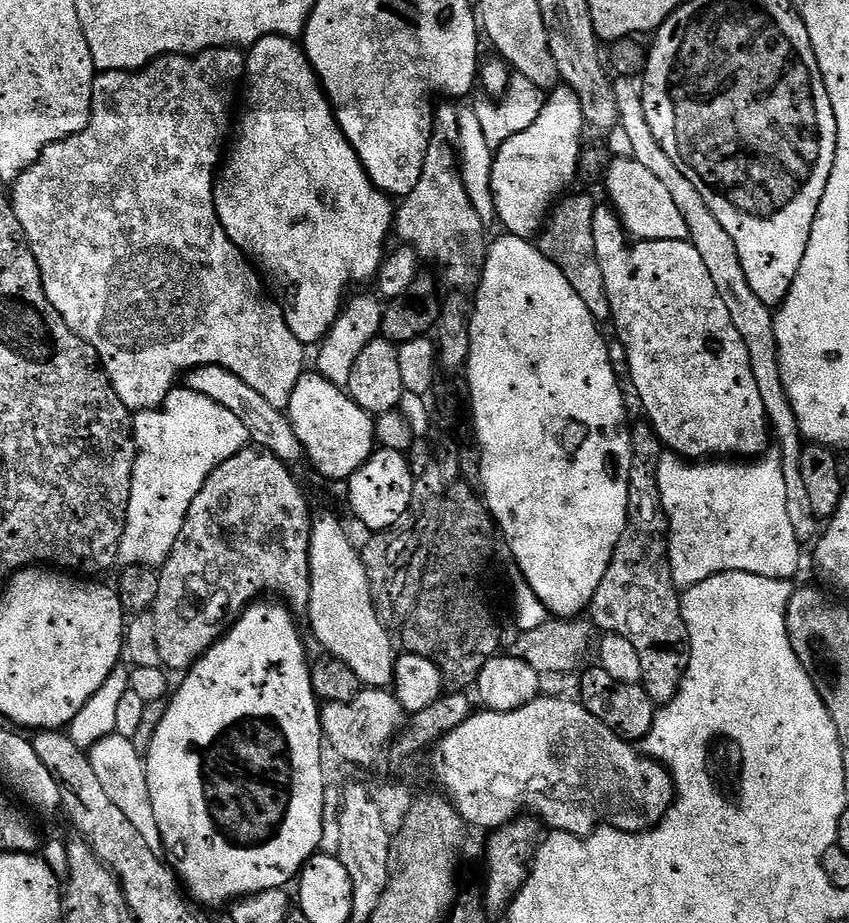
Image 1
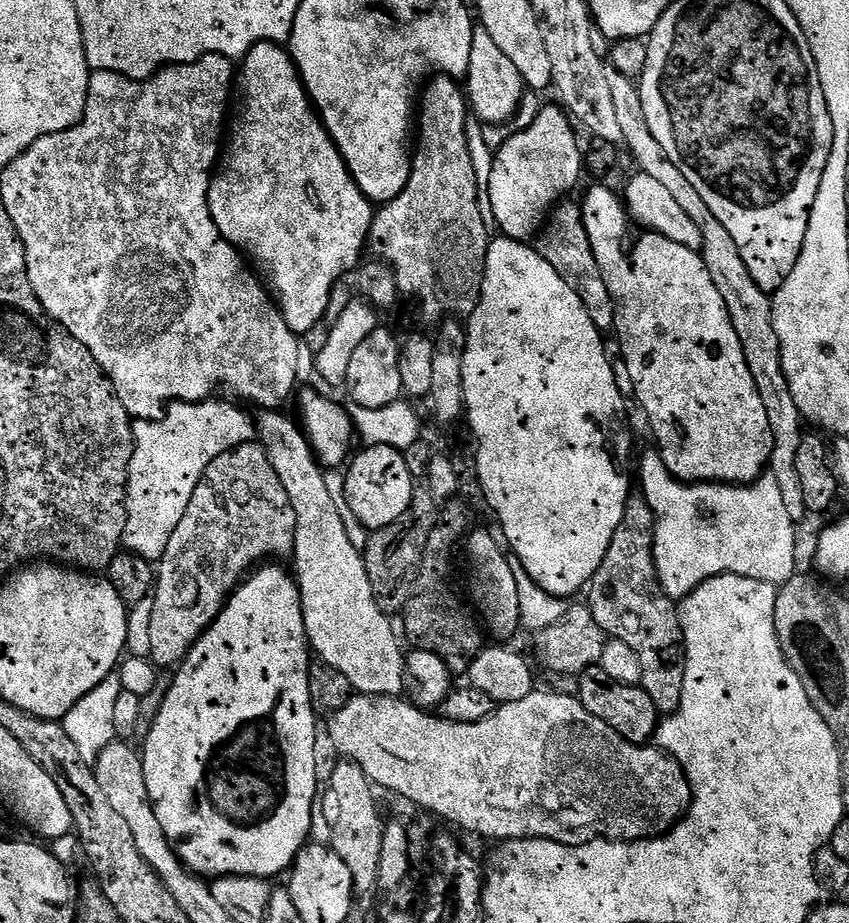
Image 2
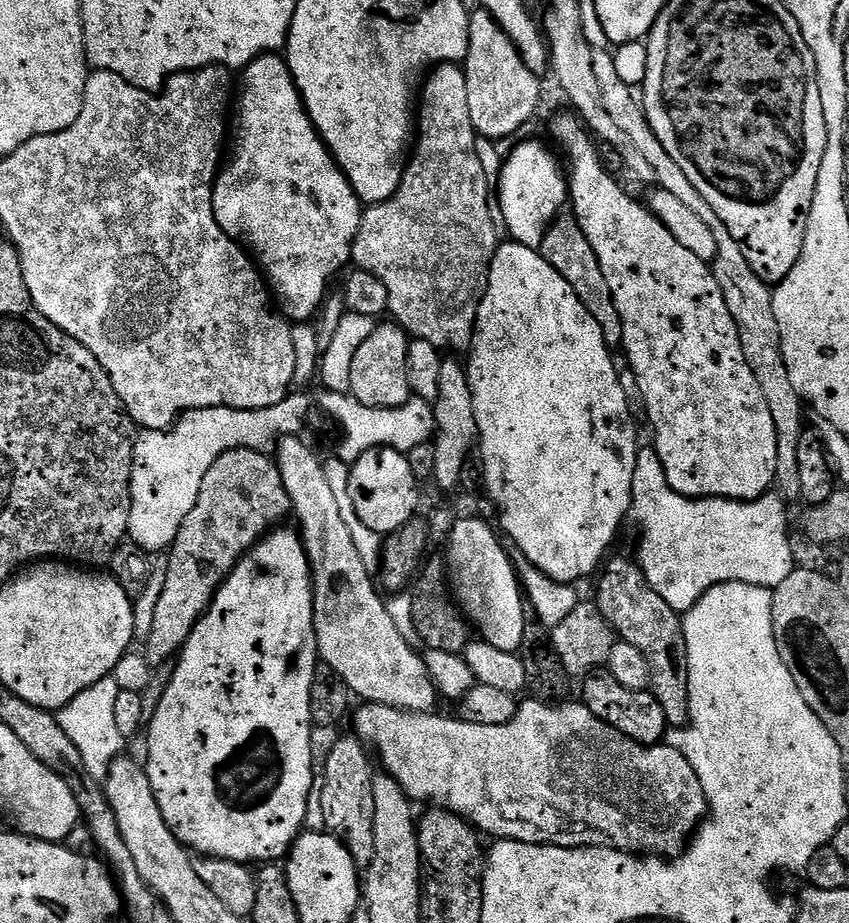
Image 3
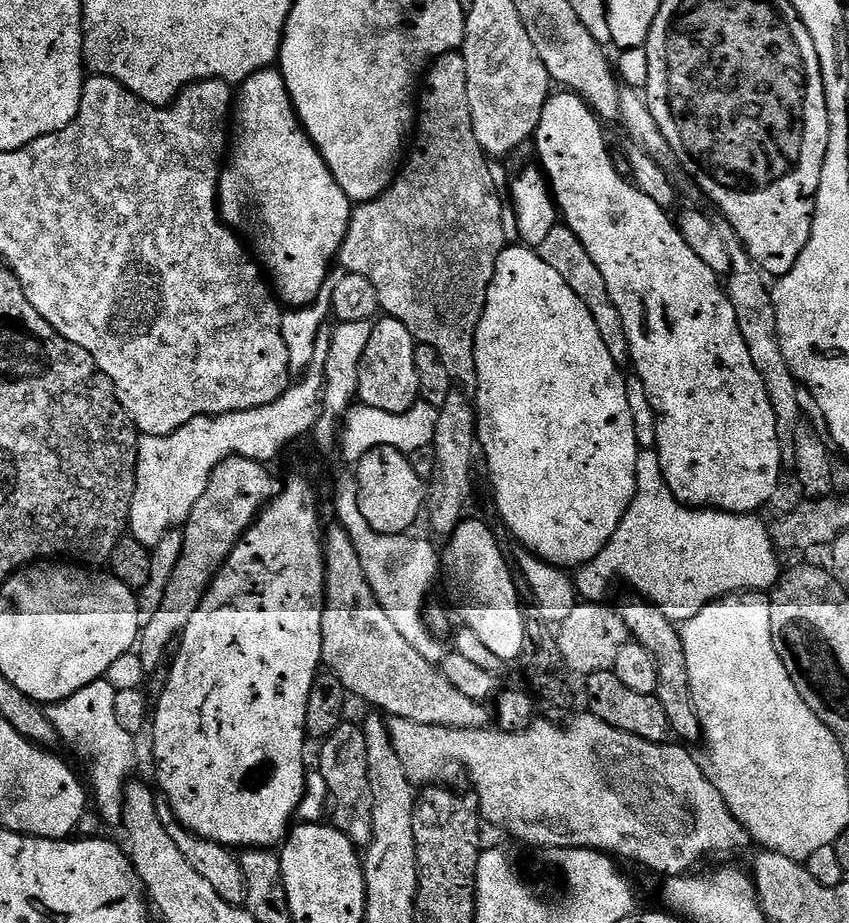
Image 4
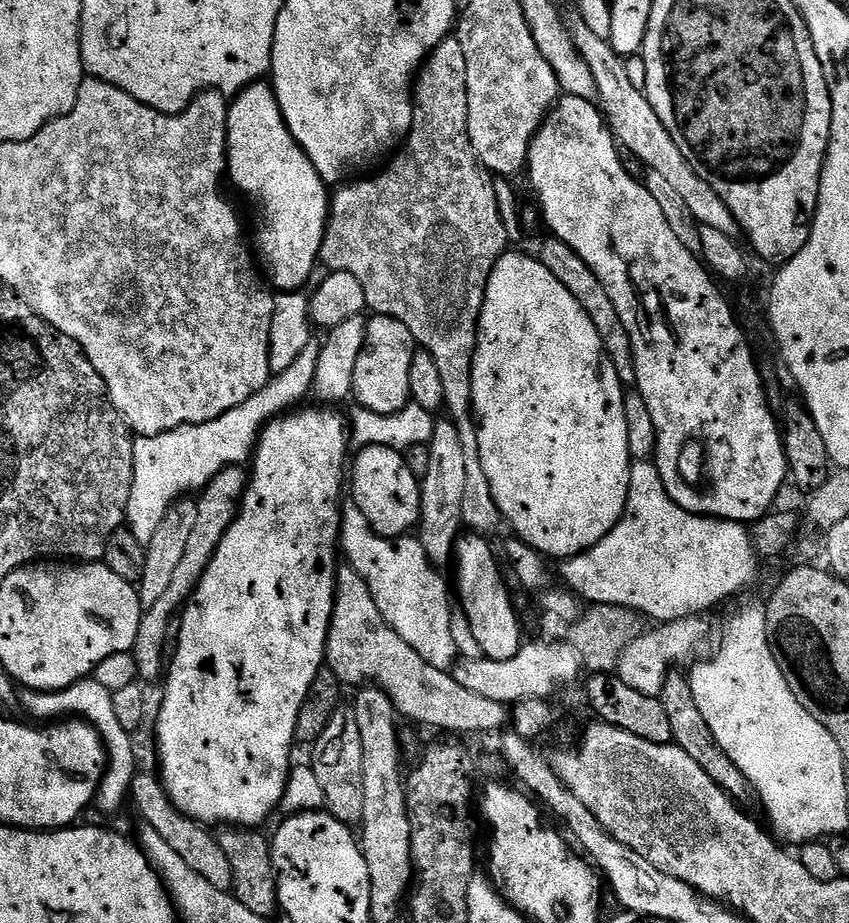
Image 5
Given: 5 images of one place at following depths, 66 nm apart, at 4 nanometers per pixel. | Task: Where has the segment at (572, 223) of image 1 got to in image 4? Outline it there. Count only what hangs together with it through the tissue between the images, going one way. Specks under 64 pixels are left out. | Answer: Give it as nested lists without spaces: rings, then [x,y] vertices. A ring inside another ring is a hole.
[[[557,224],[550,230],[548,237],[542,241],[542,244],[536,247],[536,251],[547,265],[558,271],[558,274],[570,286],[570,290],[573,290],[574,294],[577,294],[578,298],[585,303],[591,317],[597,323],[598,332],[602,342],[605,343],[606,350],[610,353],[610,358],[614,359],[614,362],[621,368],[625,367],[631,361],[631,356],[621,315],[618,314],[617,307],[614,306],[613,299],[610,298],[606,282],[603,281],[598,266],[594,265],[594,260],[590,254],[586,253],[586,248],[582,246],[582,242],[578,241],[578,236],[567,225]]]

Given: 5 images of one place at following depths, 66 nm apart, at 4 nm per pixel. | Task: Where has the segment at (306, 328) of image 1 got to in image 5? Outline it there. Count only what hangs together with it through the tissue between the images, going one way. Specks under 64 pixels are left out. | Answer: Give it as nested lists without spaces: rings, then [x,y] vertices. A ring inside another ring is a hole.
[[[257,82],[243,88],[228,105],[226,176],[236,183],[238,191],[252,196],[260,211],[258,260],[271,287],[281,293],[300,292],[316,264],[318,268],[328,229],[330,188],[290,134],[271,83]]]

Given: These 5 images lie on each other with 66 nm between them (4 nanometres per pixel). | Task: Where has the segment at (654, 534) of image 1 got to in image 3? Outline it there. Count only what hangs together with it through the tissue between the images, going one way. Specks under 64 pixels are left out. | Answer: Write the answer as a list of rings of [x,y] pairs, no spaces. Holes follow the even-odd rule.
[[[614,556],[599,573],[600,582],[596,586],[594,603],[623,643],[642,650],[642,658],[646,658],[652,675],[651,694],[658,698],[658,706],[662,706],[662,714],[666,714],[669,729],[685,728],[690,718],[690,690],[688,651],[681,613],[666,606],[662,594],[655,592],[650,582],[646,582],[635,559]]]

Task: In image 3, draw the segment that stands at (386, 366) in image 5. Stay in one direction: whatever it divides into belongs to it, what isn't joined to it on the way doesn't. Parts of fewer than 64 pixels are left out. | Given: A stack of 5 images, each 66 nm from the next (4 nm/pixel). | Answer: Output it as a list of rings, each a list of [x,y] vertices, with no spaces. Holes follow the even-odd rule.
[[[377,323],[370,338],[359,347],[350,367],[349,393],[362,406],[371,408],[397,408],[413,399],[410,378],[406,378],[406,354],[410,337],[399,324]]]

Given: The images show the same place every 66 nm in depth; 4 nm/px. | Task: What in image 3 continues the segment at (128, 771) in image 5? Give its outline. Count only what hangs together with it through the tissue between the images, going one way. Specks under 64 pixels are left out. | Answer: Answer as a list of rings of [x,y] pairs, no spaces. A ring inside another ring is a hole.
[[[112,676],[102,678],[94,686],[82,690],[78,698],[74,698],[70,703],[55,713],[55,718],[66,730],[70,742],[74,742],[78,754],[82,754],[82,766],[90,778],[102,782],[110,774],[110,766],[115,760],[125,755],[126,738],[118,730],[114,719],[114,705],[117,702],[120,687],[118,682],[114,682]]]

